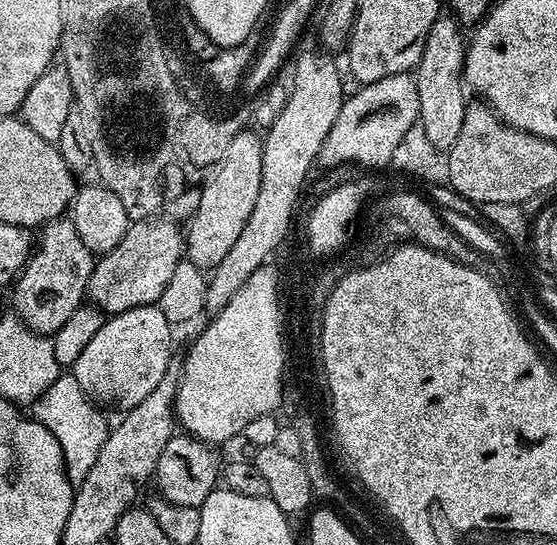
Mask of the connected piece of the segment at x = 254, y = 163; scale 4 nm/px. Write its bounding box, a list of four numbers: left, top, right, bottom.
[185,129,263,272]

